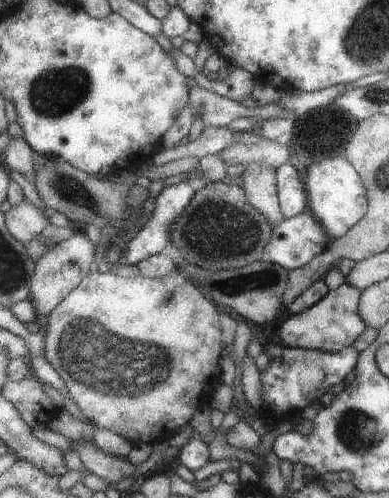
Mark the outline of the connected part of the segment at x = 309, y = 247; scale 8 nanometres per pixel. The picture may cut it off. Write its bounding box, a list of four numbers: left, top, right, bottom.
[260,210,329,272]

